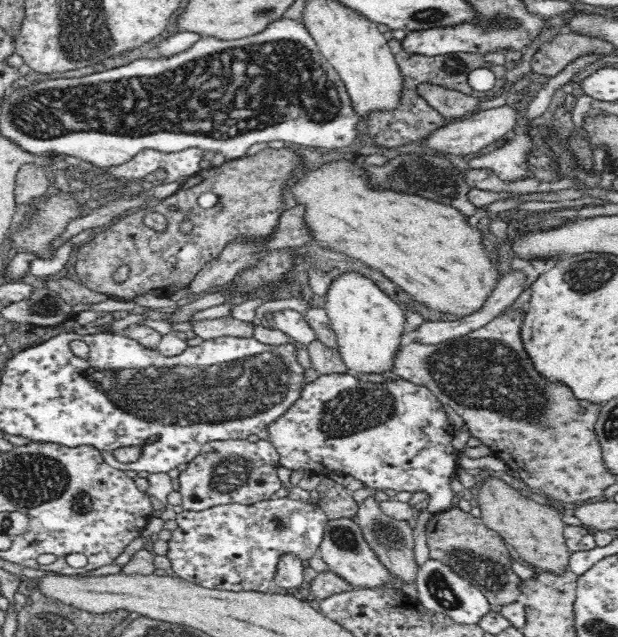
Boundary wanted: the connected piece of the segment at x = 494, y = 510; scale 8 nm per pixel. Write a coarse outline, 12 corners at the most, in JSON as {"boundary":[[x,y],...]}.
{"boundary":[[490,475],[482,522],[535,568],[565,574],[562,516]]}

